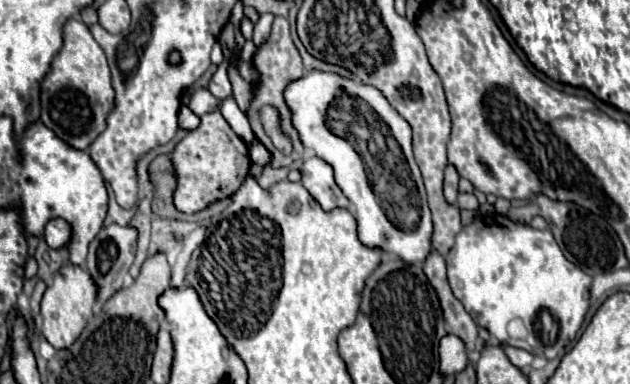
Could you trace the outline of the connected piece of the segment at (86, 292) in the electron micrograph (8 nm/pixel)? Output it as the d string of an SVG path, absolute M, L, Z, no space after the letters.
M64 265L56 273L52 287L46 289L40 303L40 313L44 317L42 333L48 339L48 343L54 349L68 349L84 331L86 319L90 319L94 303L96 303L96 289L94 281L90 281L90 275L78 265Z

